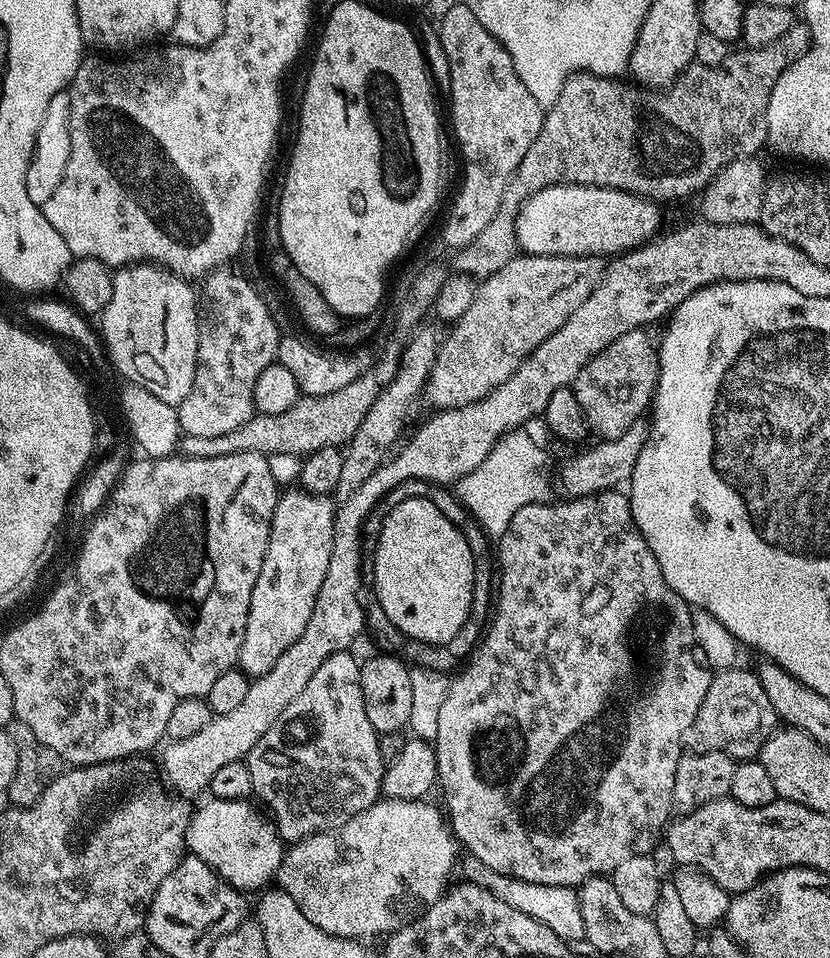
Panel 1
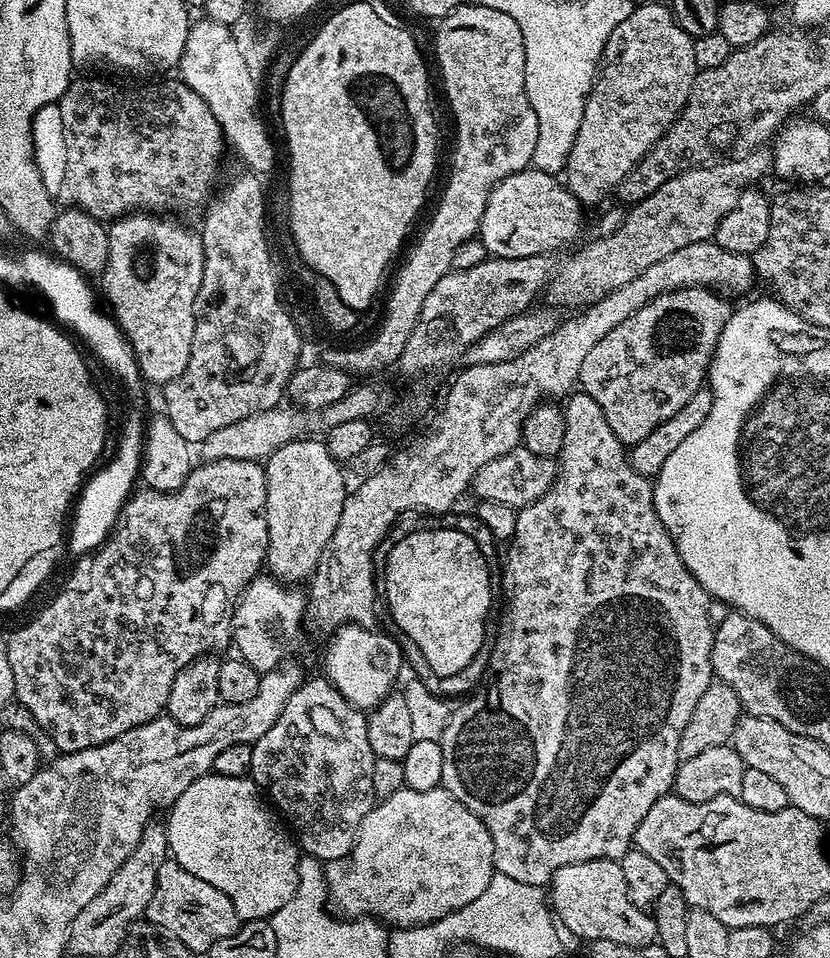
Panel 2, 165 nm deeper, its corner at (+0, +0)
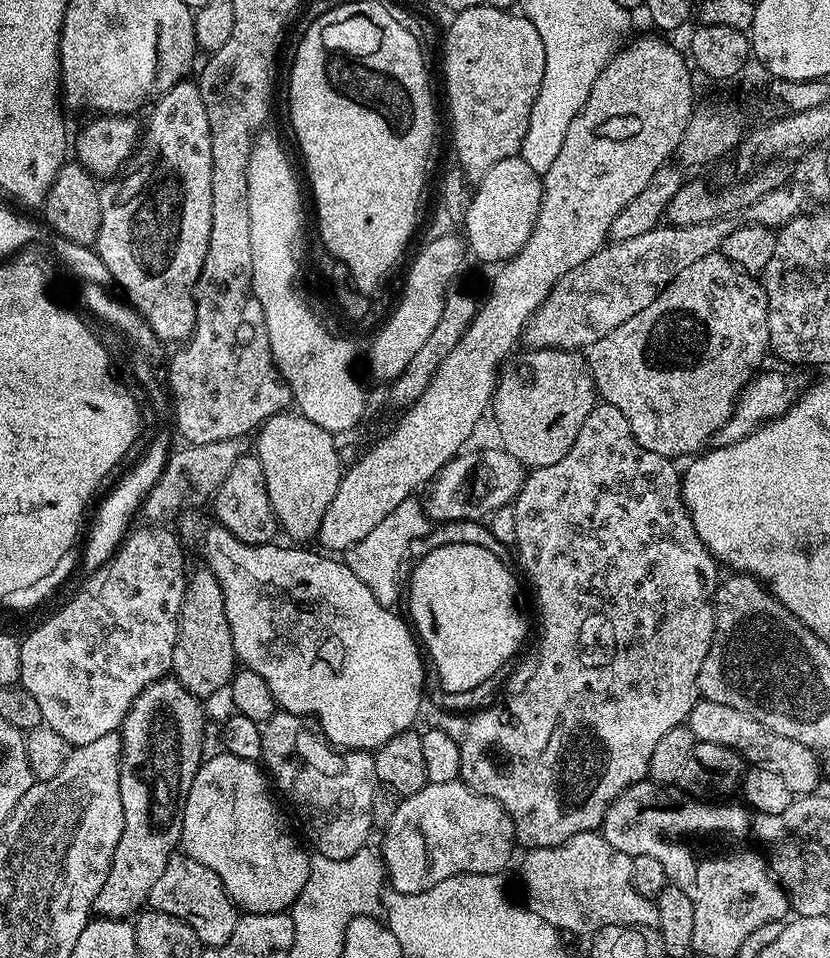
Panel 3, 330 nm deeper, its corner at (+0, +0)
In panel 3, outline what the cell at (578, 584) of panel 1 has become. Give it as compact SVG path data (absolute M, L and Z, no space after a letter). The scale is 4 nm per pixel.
M603 402L597 403L595 408L590 410L590 414L586 414L586 422L582 422L582 430L578 430L578 438L574 438L574 446L570 446L570 450L566 454L566 458L562 458L562 462L554 462L554 466L542 466L541 468L533 468L524 477L524 485L522 490L516 495L514 507L516 517L518 518L518 534L514 545L515 551L520 551L520 564L524 567L524 572L528 575L530 583L536 587L536 604L540 607L540 641L536 644L536 656L532 656L517 672L512 672L502 684L502 697L504 696L504 708L487 708L481 707L469 719L469 729L464 742L460 744L460 753L462 754L462 766L460 767L460 779L473 788L478 794L494 798L494 802L498 802L506 810L506 814L510 814L510 818L516 827L516 839L525 849L531 850L534 848L550 848L558 846L562 842L566 842L574 834L582 834L583 832L597 831L604 823L604 815L606 810L624 793L627 788L641 783L648 775L648 767L650 766L650 754L654 754L654 746L658 746L658 741L662 739L662 734L667 734L669 730L681 727L687 721L688 716L692 712L692 708L696 705L698 699L698 674L702 670L702 662L706 662L706 654L710 650L710 642L712 635L716 629L716 613L714 611L714 597L718 587L718 575L716 576L716 568L718 569L718 561L712 555L712 551L708 549L702 542L702 538L698 538L698 534L694 530L694 522L690 518L688 508L684 504L684 493L682 491L682 472L678 467L675 468L673 461L669 457L662 454L654 454L650 450L642 447L634 438L634 434L630 430L630 422L626 422L626 417L622 415L622 410L617 410L615 406L610 406Z

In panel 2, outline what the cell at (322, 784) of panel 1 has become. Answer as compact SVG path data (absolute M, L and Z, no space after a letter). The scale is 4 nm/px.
M305 679L294 694L290 694L286 706L282 706L278 722L274 722L274 726L252 745L250 779L290 825L299 847L315 860L327 862L348 856L356 845L356 829L362 818L370 814L377 799L372 779L376 755L370 750L370 738L366 738L368 722L365 713L342 698L328 679L319 679Z

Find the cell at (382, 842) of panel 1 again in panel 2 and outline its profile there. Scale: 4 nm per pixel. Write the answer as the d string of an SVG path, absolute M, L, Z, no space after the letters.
M442 786L434 790L410 790L403 787L391 794L390 797L373 803L370 814L366 814L366 818L362 818L359 828L356 829L356 845L352 847L348 856L343 856L340 860L330 860L324 864L324 877L328 883L327 907L341 918L371 918L379 920L381 924L391 926L393 929L413 928L419 924L434 922L448 913L466 906L466 902L474 902L474 898L478 898L478 894L482 894L486 891L486 886L490 886L490 878L496 871L494 842L490 838L490 830L486 830L486 826L482 822L482 818L478 818L478 814L466 810L466 806L462 806L462 802L458 802L458 798L454 798L454 794L450 794Z

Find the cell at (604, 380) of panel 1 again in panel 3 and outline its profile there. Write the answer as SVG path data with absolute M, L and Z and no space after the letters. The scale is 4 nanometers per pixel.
M718 251L714 254L706 254L706 258L698 258L698 262L686 266L686 270L682 270L682 274L678 274L678 278L671 280L658 294L658 298L654 298L654 302L650 302L650 306L646 306L646 310L642 310L638 314L634 314L634 318L622 322L622 326L618 326L618 330L610 330L606 334L606 338L598 338L598 342L594 342L592 347L587 349L586 363L588 372L592 375L592 384L596 387L597 397L603 403L622 410L626 422L630 422L630 430L636 441L654 454L677 458L676 456L689 455L688 457L691 457L693 454L699 453L711 441L712 435L731 418L744 385L757 375L758 369L761 367L759 364L763 362L764 355L767 357L769 352L768 303L763 283L753 273L743 272L737 264L730 262L724 257L723 251Z

